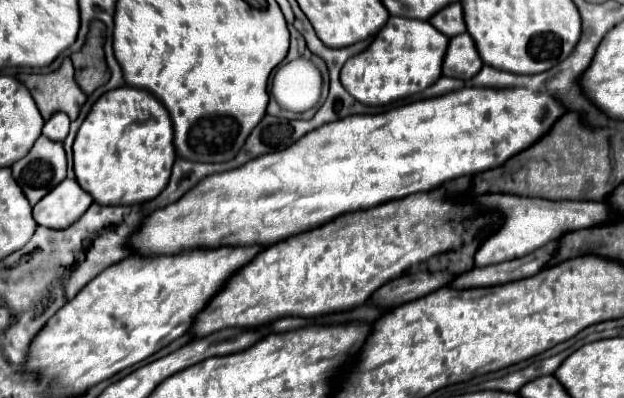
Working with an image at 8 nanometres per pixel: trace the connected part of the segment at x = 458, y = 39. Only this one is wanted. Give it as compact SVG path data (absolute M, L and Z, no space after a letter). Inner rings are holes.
M457 34L449 38L449 46L445 50L445 62L443 62L443 76L469 80L481 68L483 68L483 60L479 58L469 34Z

